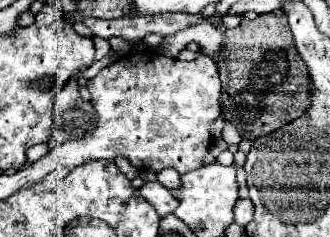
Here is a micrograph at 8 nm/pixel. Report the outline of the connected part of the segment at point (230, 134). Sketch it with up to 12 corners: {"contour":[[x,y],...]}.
{"contour":[[227,122],[221,138],[229,145],[241,142],[237,128]]}

